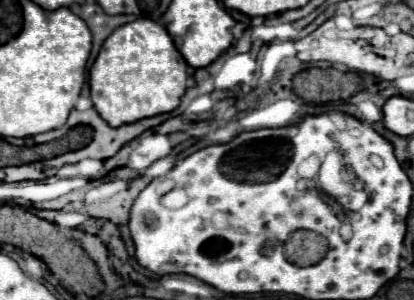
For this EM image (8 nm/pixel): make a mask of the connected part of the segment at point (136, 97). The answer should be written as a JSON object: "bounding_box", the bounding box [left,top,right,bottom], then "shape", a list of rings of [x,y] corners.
{"bounding_box":[90,18,188,126],"shape":[[[140,18],[118,26],[102,44],[90,68],[90,94],[98,114],[110,126],[122,126],[178,108],[186,92],[186,80],[188,64],[176,50],[166,28],[150,18]]]}

